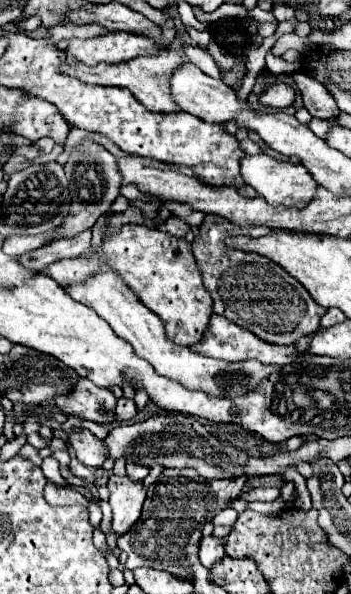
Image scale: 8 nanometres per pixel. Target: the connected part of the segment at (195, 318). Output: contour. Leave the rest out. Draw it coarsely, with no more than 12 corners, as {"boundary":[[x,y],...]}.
{"boundary":[[123,225],[39,273],[67,289],[111,267],[193,345],[211,297],[185,239]]}

